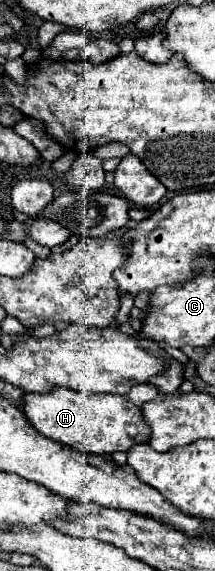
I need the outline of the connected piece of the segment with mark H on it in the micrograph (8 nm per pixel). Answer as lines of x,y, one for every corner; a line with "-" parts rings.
52,389
50,393
34,395
28,393
24,395
24,415
44,437
96,455
128,451
136,443
150,441
150,427
142,419
142,409
126,395
84,395
70,389

